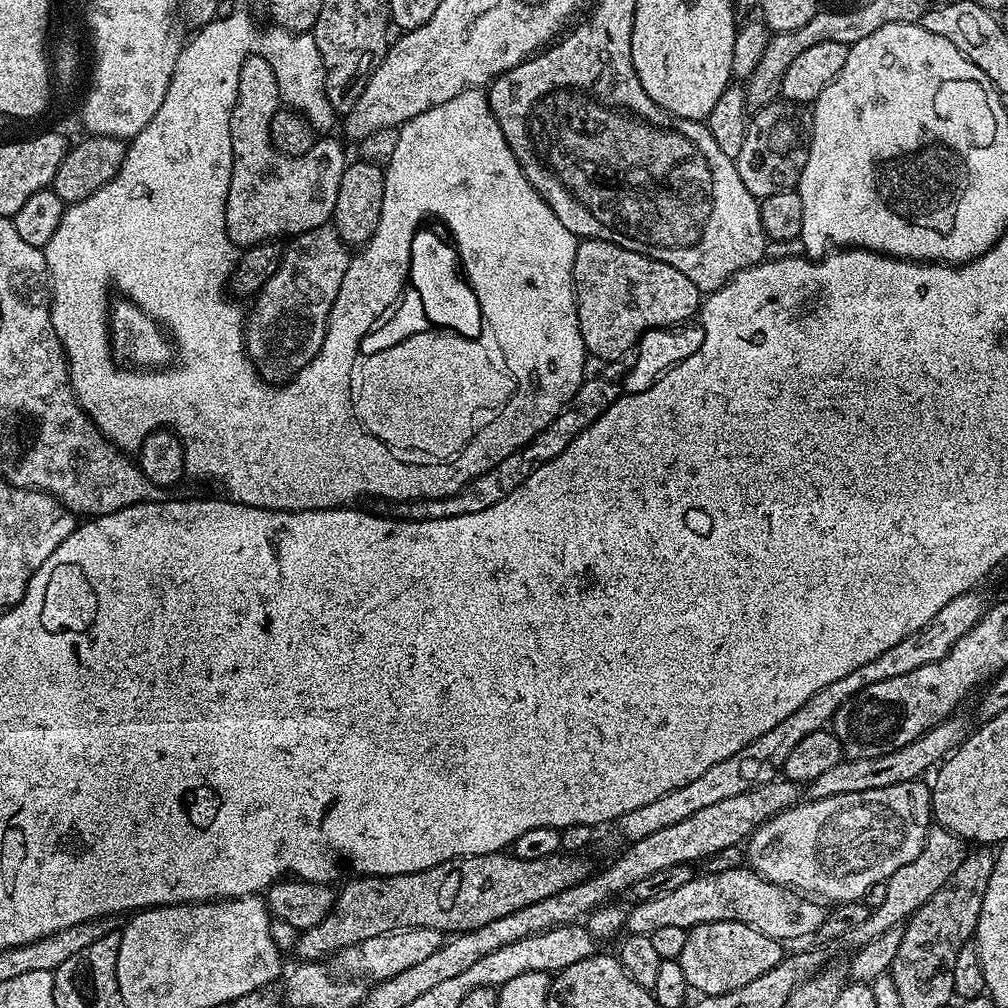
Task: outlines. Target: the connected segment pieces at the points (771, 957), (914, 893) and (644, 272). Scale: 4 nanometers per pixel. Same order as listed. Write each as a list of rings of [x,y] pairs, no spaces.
[[[706,922],[687,929],[679,962],[693,993],[700,996],[730,994],[742,990],[742,986],[754,982],[754,978],[762,978],[766,970],[774,970],[786,955],[785,949],[780,948],[783,948],[781,941],[766,938],[766,934],[758,934],[758,930],[742,922]]]
[[[939,826],[929,827],[928,837],[924,839],[918,858],[914,858],[914,862],[906,862],[902,870],[894,870],[894,874],[890,874],[886,882],[886,898],[882,906],[871,909],[866,922],[859,923],[841,937],[838,941],[839,947],[848,948],[847,950],[858,949],[881,936],[885,930],[903,925],[923,904],[930,902],[930,898],[934,898],[934,894],[938,894],[942,886],[946,886],[954,870],[962,866],[965,855],[966,844],[959,836]]]
[[[581,239],[574,254],[572,285],[576,291],[578,326],[582,330],[584,351],[600,360],[620,360],[636,348],[644,332],[655,328],[670,328],[691,321],[699,313],[702,293],[682,270],[674,270],[666,262],[658,262],[646,254],[626,250],[614,242]]]

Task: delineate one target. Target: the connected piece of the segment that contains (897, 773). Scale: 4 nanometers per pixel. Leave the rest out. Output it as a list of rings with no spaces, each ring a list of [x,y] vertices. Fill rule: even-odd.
[[[957,718],[943,720],[941,724],[935,724],[930,730],[926,730],[914,742],[902,746],[902,750],[894,750],[890,754],[882,754],[878,758],[854,758],[853,760],[842,758],[838,766],[826,770],[819,778],[814,778],[806,786],[806,796],[809,800],[821,800],[822,798],[834,798],[838,794],[862,794],[862,790],[882,790],[882,786],[898,786],[898,782],[910,782],[921,779],[925,774],[931,773],[945,758],[952,755],[959,747],[961,741],[966,738],[964,724]]]

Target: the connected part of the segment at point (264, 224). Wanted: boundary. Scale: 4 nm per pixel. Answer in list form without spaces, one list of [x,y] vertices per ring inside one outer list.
[[[253,54],[248,57],[247,60],[242,62],[242,70],[238,70],[238,98],[234,102],[234,110],[230,114],[230,146],[232,147],[232,177],[230,178],[230,190],[228,191],[228,197],[226,198],[226,234],[230,238],[230,242],[234,242],[237,246],[237,249],[243,250],[246,248],[253,248],[256,244],[267,244],[269,242],[275,241],[277,238],[276,236],[288,236],[287,238],[295,238],[306,230],[314,230],[315,228],[320,228],[322,225],[329,223],[332,219],[332,215],[334,214],[334,206],[338,202],[338,190],[342,186],[342,174],[344,173],[344,169],[346,167],[346,159],[344,160],[344,148],[342,145],[339,144],[336,140],[328,140],[332,138],[320,138],[317,139],[316,145],[310,149],[304,156],[287,156],[286,154],[282,154],[273,146],[272,139],[270,138],[270,118],[274,118],[274,114],[278,111],[278,109],[282,106],[282,101],[280,95],[278,94],[278,82],[276,81],[276,71],[272,69],[272,60],[266,58],[263,60],[263,55],[260,54]]]

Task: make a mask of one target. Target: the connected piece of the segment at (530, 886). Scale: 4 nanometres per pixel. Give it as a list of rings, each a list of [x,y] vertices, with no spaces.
[[[491,852],[485,856],[447,860],[414,874],[356,876],[349,879],[352,881],[341,892],[335,893],[332,910],[326,919],[318,922],[318,926],[305,928],[299,933],[294,952],[295,955],[300,955],[301,961],[320,962],[346,946],[354,946],[361,940],[374,938],[378,934],[400,932],[403,928],[429,928],[445,934],[478,930],[486,926],[486,922],[494,922],[494,918],[506,918],[506,914],[514,914],[514,910],[522,910],[522,906],[530,906],[530,902],[542,902],[542,898],[550,898],[550,894],[558,894],[585,880],[592,875],[594,868],[593,865],[588,865],[584,858],[580,854],[555,854],[523,861],[513,854]]]

